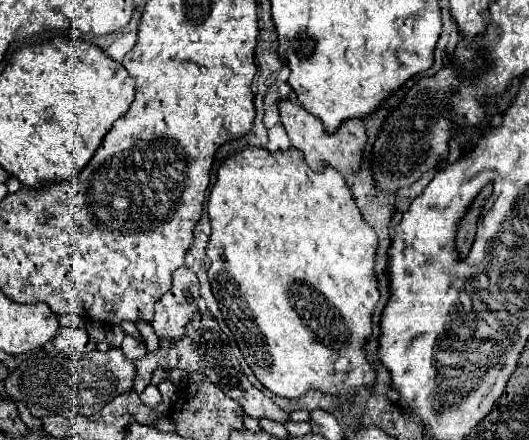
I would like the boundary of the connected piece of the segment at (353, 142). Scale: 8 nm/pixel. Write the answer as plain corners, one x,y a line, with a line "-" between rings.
279,100
279,114
281,114
281,124
287,130
287,136
291,138
291,146
299,148
305,156
305,162
309,164
311,170
321,170
325,164
333,166
341,174
349,174
351,170
357,170
361,164
361,152
365,146
365,126
361,120
345,120
333,134
329,134
323,128
323,122
317,116
311,116
299,102
295,100

